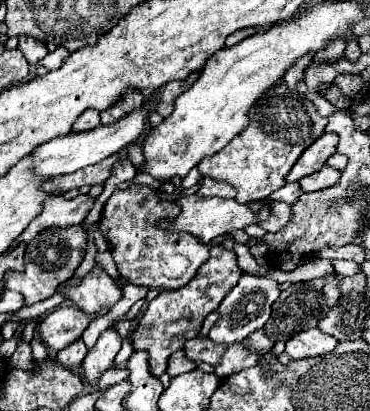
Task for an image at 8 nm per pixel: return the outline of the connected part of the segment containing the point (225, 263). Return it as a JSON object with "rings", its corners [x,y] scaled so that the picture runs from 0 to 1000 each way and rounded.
{"rings":[[[600,594],[568,603],[568,628],[557,642],[535,652],[535,667],[486,706],[443,706],[432,710],[395,749],[384,774],[373,779],[368,803],[357,808],[357,847],[400,856],[400,886],[411,915],[432,920],[449,905],[454,866],[476,852],[497,847],[497,832],[535,818],[551,774],[589,749],[605,720],[638,696],[654,657],[643,647],[632,608],[611,608]]]}

